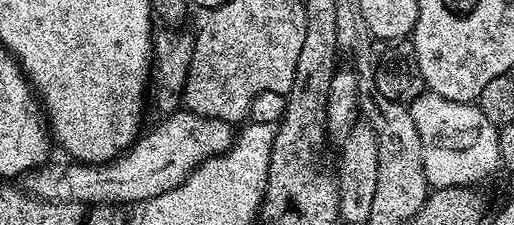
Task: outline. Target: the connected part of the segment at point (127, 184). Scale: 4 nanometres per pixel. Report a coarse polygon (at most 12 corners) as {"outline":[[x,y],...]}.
{"outline":[[165,115],[109,164],[47,161],[45,202],[145,204],[236,141],[225,118]]}

